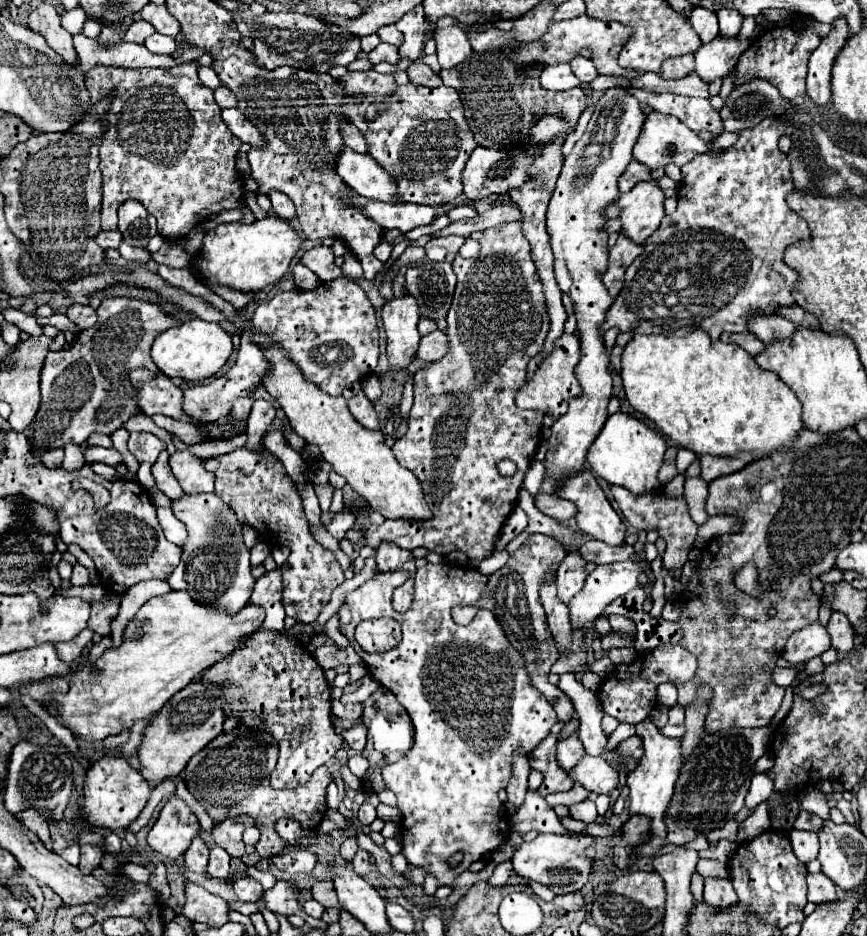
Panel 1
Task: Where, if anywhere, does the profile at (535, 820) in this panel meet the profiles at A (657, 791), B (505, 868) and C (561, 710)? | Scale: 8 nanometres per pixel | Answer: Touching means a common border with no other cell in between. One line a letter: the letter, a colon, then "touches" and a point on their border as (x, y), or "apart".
A: apart
B: apart
C: apart

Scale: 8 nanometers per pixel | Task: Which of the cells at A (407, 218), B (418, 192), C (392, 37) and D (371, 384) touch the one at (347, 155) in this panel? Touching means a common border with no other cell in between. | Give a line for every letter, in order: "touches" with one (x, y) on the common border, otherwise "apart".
A: touches (376, 200)
B: touches (389, 174)
C: apart
D: apart

